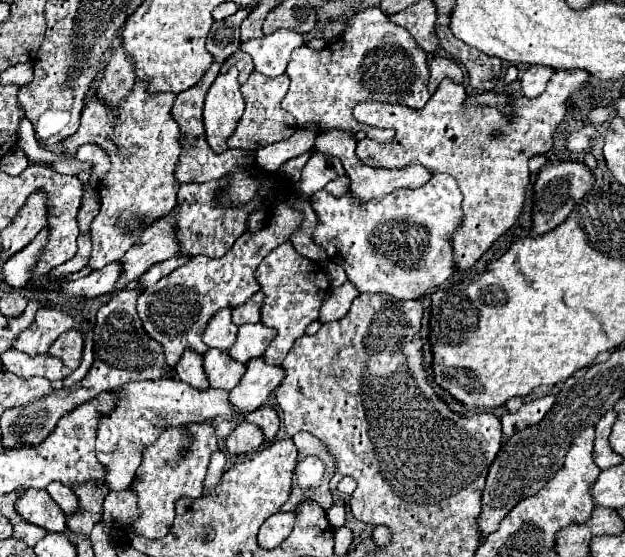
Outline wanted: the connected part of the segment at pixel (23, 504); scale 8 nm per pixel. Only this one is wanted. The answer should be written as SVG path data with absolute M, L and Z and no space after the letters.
M26 490L16 502L16 510L24 520L42 526L48 532L68 532L66 514L46 490Z

